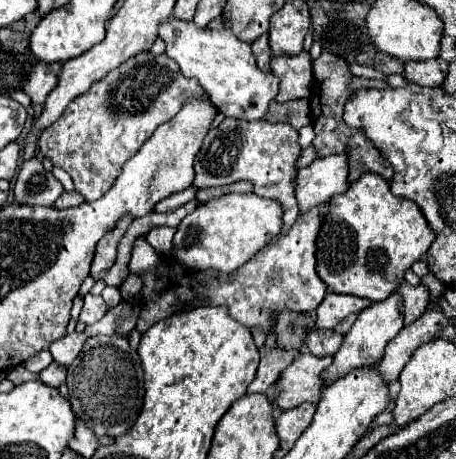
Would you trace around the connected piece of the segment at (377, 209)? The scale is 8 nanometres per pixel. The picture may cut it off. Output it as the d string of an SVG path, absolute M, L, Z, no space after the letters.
M363 173L345 193L331 197L329 211L323 217L323 225L317 235L317 275L333 293L383 301L401 285L405 271L429 251L433 241L435 233L431 231L421 209L411 199L393 195L389 183L381 175Z

